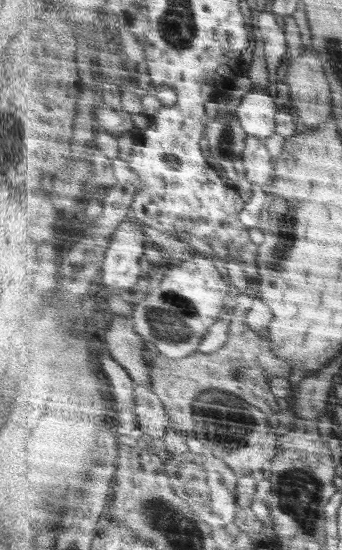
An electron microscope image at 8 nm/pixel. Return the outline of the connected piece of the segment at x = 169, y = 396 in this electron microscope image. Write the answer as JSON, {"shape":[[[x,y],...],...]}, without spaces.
{"shape":[[[241,294],[239,296],[239,306],[237,312],[232,316],[233,322],[230,326],[229,342],[219,350],[212,353],[204,353],[200,350],[191,356],[174,359],[161,353],[155,358],[152,366],[153,390],[157,392],[170,421],[174,426],[189,426],[191,430],[181,430],[191,436],[195,436],[195,420],[193,420],[193,406],[201,394],[208,393],[209,390],[221,390],[231,392],[243,398],[253,406],[265,410],[267,415],[277,414],[283,408],[277,402],[277,395],[271,389],[273,377],[293,376],[295,364],[288,359],[281,360],[273,352],[273,346],[267,338],[261,338],[255,330],[247,326],[247,314],[253,308],[255,298]]]}

